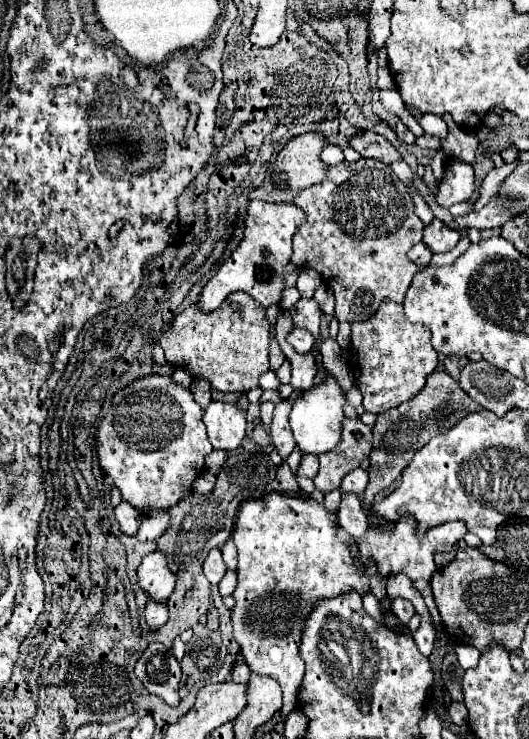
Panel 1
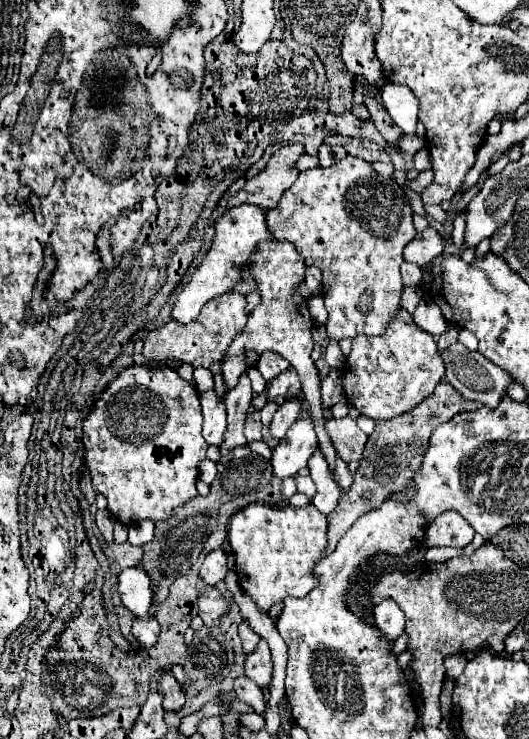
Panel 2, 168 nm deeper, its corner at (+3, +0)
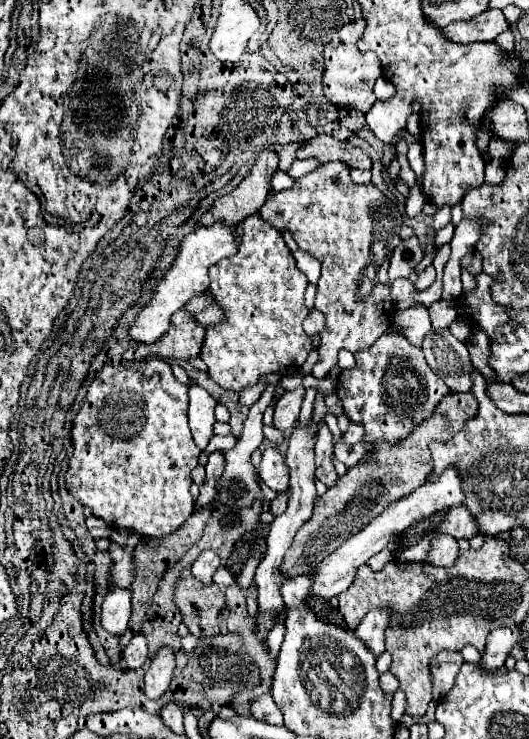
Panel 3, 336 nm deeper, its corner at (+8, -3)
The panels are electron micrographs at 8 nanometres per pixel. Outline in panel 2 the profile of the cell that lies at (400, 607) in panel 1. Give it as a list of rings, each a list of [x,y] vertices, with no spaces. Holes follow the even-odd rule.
[[[385,598],[373,608],[375,616],[375,626],[387,636],[387,638],[397,638],[405,630],[405,614],[397,606],[395,600]]]

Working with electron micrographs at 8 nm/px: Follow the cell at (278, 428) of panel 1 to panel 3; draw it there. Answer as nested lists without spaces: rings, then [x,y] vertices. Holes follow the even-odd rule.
[[[304,387],[286,391],[278,399],[278,403],[274,407],[274,425],[276,425],[276,429],[288,433],[296,425],[302,401],[304,401]]]

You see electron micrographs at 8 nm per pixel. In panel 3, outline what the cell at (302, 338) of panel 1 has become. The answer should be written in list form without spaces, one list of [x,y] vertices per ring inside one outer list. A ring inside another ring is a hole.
[[[256,213],[238,223],[234,227],[234,235],[238,241],[238,253],[210,267],[210,287],[206,291],[206,295],[212,297],[214,305],[224,309],[226,321],[214,323],[206,329],[200,359],[206,363],[208,375],[220,387],[240,393],[248,385],[254,385],[262,375],[276,373],[286,367],[300,369],[308,353],[312,351],[312,341],[302,329],[302,321],[308,315],[308,309],[304,305],[304,291],[308,287],[308,279],[302,271],[298,271],[296,259],[282,241],[280,231]]]

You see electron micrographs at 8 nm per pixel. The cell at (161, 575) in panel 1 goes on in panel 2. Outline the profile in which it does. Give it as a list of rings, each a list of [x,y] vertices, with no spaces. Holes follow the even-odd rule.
[[[143,566],[125,568],[119,574],[119,594],[121,602],[133,612],[137,618],[147,618],[153,608],[153,584],[149,574],[145,574]]]

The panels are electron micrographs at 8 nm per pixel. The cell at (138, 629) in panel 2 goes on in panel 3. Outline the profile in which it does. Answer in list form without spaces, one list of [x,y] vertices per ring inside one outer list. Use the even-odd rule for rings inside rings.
[[[138,633],[132,637],[130,645],[122,651],[122,659],[124,659],[124,667],[126,669],[140,669],[146,661],[146,641],[144,635]]]

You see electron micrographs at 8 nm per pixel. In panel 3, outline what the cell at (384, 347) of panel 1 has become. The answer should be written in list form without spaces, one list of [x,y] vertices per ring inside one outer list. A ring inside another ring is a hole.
[[[384,333],[376,345],[354,357],[354,369],[340,373],[336,394],[344,405],[348,421],[364,427],[364,443],[368,447],[376,447],[380,441],[398,445],[418,423],[432,417],[438,403],[450,393],[446,385],[440,385],[432,369],[428,369],[422,349],[408,343],[404,335]]]

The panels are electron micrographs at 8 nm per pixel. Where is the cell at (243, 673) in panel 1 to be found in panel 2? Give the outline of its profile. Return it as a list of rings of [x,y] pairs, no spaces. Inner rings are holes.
[[[239,676],[239,678],[235,680],[233,690],[235,690],[237,698],[239,698],[241,702],[249,704],[257,714],[261,714],[261,716],[265,714],[265,710],[267,710],[267,706],[265,706],[265,696],[263,696],[263,690],[261,690],[255,682],[251,682],[251,680],[245,678],[245,676]]]

